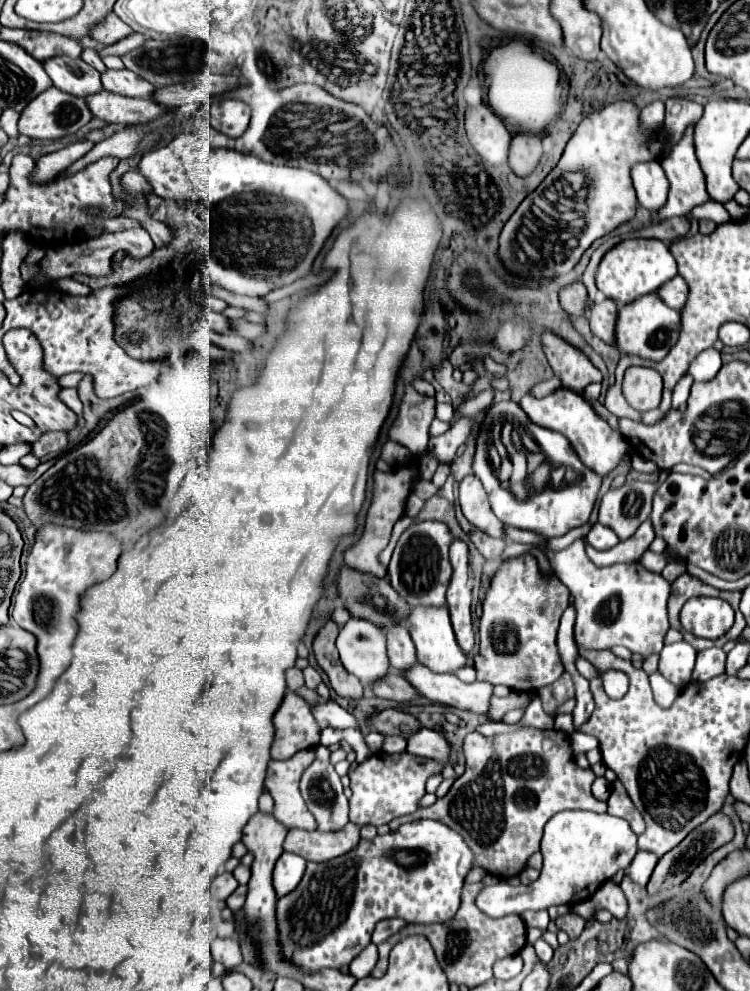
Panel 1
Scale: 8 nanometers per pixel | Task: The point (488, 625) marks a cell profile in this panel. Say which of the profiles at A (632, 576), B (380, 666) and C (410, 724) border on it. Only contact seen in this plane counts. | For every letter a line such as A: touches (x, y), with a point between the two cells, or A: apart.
A: touches (563, 583)
B: apart
C: apart

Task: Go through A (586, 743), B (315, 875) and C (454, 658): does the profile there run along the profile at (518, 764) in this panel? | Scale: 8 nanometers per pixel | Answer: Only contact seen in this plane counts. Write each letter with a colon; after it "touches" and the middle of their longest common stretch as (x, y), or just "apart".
A: touches (570, 746)
B: touches (462, 837)
C: apart

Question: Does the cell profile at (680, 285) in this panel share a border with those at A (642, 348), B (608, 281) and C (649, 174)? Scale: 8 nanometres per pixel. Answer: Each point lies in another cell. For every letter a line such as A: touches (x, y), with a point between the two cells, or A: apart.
A: touches (667, 303)
B: touches (667, 281)
C: apart

